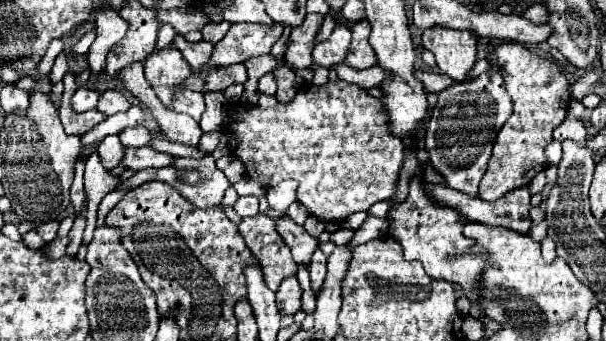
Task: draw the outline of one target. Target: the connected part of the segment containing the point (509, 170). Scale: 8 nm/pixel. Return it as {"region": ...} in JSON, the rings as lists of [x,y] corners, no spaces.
{"region":[[[513,42],[495,46],[495,54],[507,92],[515,104],[515,112],[499,130],[487,172],[481,178],[479,196],[489,202],[505,196],[509,190],[527,186],[541,170],[549,168],[545,146],[553,140],[553,130],[565,120],[567,108],[571,104],[569,84],[563,76],[561,66],[539,58],[537,54],[531,54],[525,46]]]}

